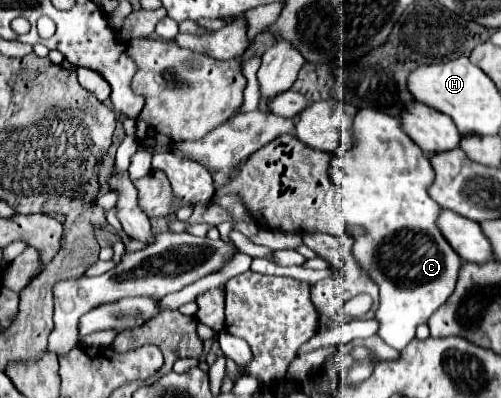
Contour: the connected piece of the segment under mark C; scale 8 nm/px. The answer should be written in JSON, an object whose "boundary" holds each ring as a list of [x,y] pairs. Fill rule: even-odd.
{"boundary":[[[361,108],[353,118],[353,148],[343,156],[335,156],[329,162],[329,180],[333,182],[335,198],[339,198],[339,210],[343,212],[349,224],[365,226],[367,234],[359,236],[353,244],[353,254],[359,264],[369,272],[373,282],[379,286],[381,304],[377,310],[379,320],[379,336],[385,344],[395,350],[403,350],[413,338],[415,328],[425,324],[429,316],[447,302],[447,298],[455,290],[457,272],[461,266],[461,258],[457,258],[455,250],[445,242],[443,234],[437,232],[437,214],[439,204],[427,194],[429,182],[433,182],[433,168],[429,164],[429,156],[401,130],[399,120],[377,112],[373,108]]]}

